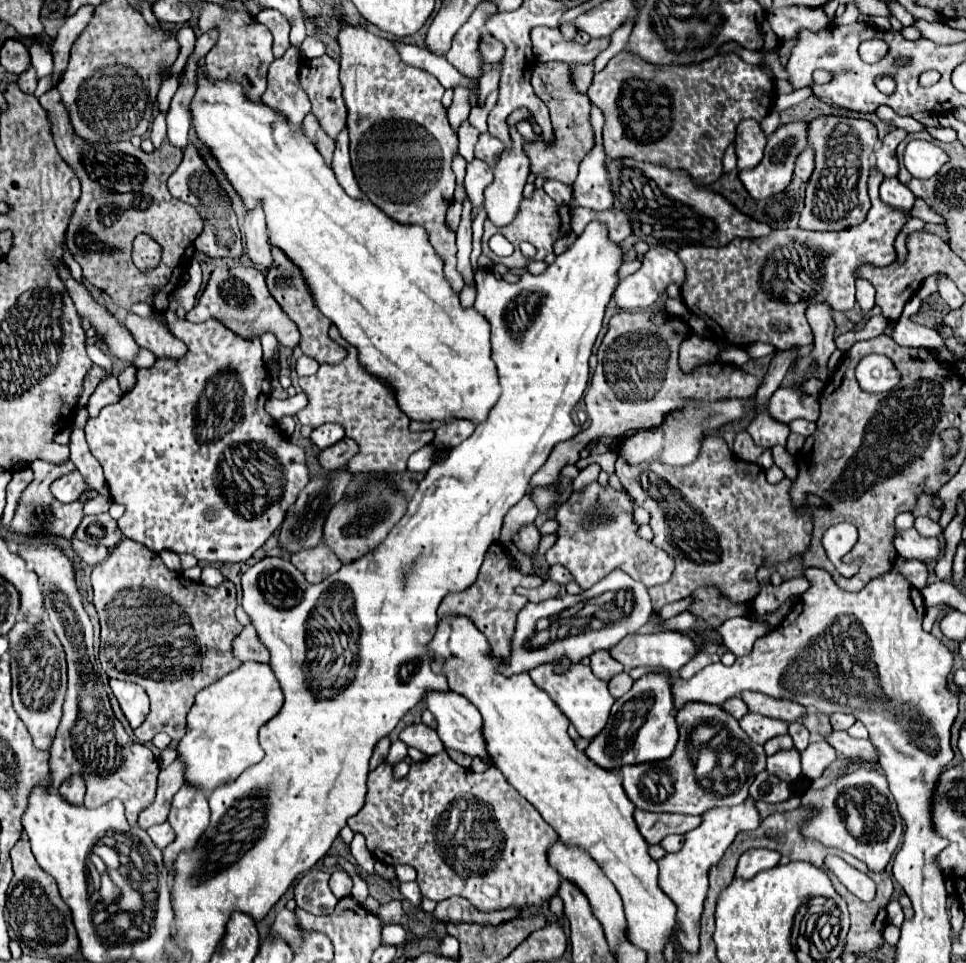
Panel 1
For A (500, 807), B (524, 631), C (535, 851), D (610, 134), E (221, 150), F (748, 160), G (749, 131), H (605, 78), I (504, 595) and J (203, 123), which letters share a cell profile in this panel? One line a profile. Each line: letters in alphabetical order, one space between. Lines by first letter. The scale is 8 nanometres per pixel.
A C
B
D H
E J
F G
I

